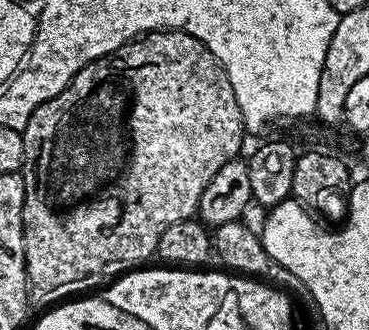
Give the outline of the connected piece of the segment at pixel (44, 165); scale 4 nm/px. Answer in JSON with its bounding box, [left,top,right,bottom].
[20,28,244,307]

